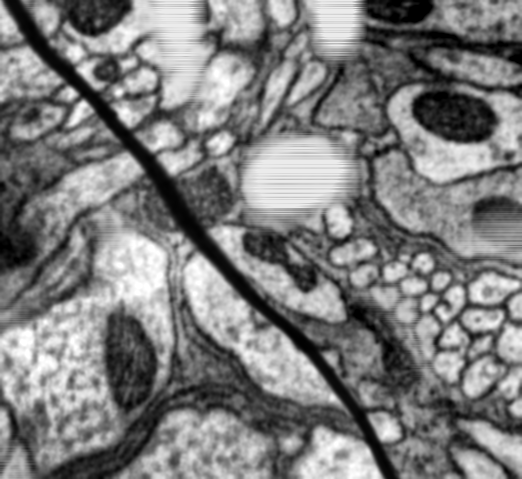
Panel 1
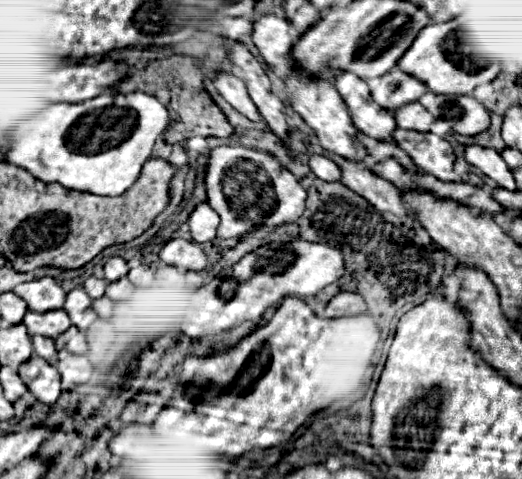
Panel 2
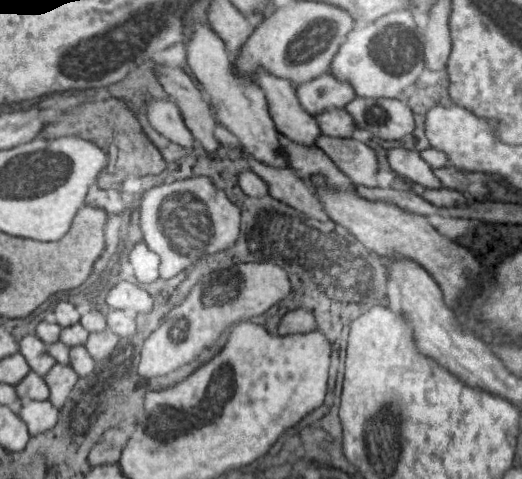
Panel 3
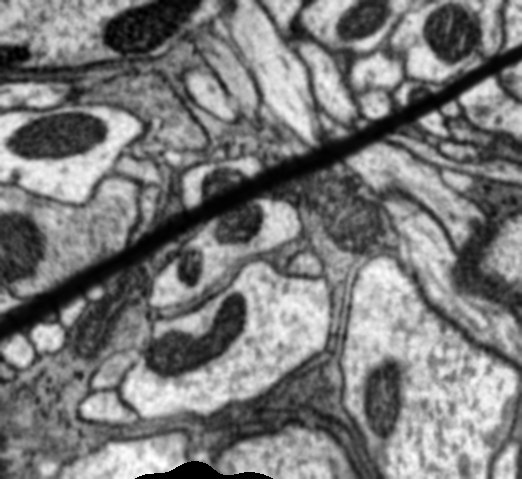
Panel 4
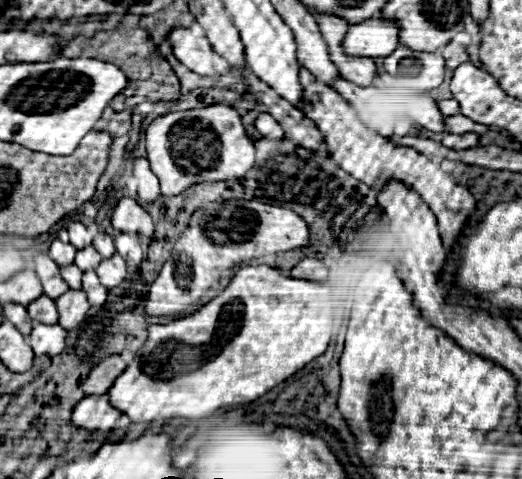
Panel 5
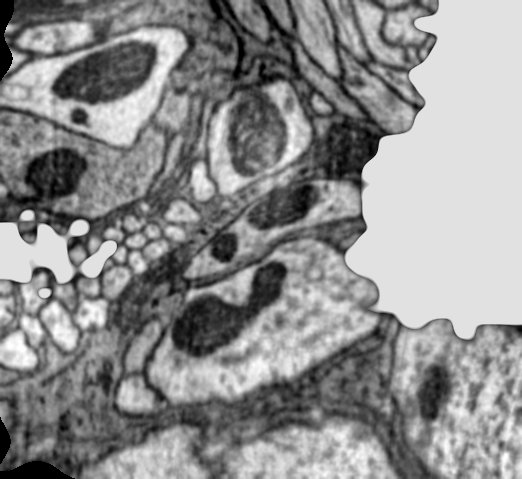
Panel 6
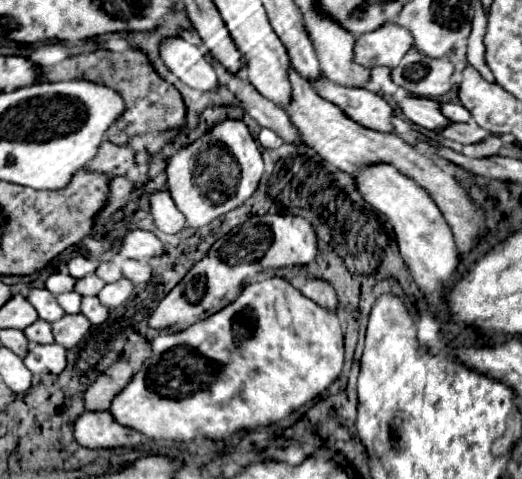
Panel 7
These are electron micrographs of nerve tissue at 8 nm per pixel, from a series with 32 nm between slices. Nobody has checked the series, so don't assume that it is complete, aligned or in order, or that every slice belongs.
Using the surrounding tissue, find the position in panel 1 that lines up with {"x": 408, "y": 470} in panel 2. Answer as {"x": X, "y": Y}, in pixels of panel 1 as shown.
{"x": 133, "y": 410}

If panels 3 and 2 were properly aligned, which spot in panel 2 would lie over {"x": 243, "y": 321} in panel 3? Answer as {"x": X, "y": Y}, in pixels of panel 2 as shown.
{"x": 292, "y": 295}

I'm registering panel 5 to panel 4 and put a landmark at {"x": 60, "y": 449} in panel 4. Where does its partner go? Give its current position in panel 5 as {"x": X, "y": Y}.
{"x": 56, "y": 452}

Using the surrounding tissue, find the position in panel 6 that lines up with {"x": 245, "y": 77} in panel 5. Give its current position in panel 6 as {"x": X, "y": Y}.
{"x": 299, "y": 54}

